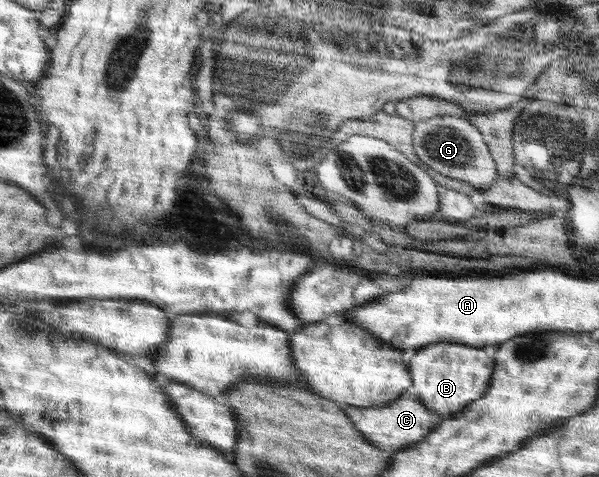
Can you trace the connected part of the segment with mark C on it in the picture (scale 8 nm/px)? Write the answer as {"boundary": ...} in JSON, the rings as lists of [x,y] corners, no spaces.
{"boundary":[[[416,396],[397,398],[389,404],[373,406],[372,408],[344,405],[343,410],[351,418],[356,429],[364,434],[364,438],[371,445],[393,453],[409,444],[423,440],[443,419],[440,414],[437,414],[435,411],[429,409],[428,406],[419,402]]]}

